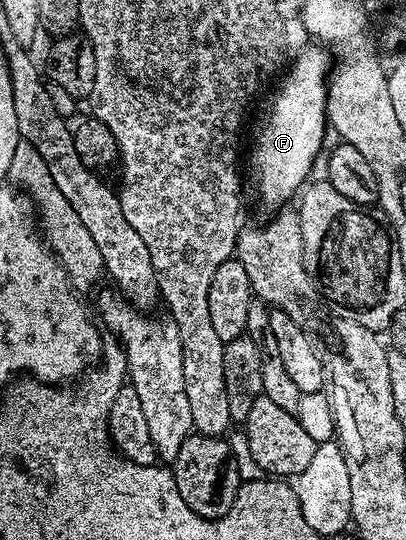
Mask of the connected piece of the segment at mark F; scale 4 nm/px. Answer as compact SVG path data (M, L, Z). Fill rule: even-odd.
M310 44L295 58L295 67L282 75L283 83L275 94L275 103L267 114L267 119L259 126L255 134L256 146L251 150L251 170L255 173L255 186L259 189L259 198L267 206L283 208L287 202L302 191L305 183L311 178L311 169L316 158L320 157L323 146L323 133L328 133L327 121L327 84L329 71L333 62L327 59L328 51L322 45Z

